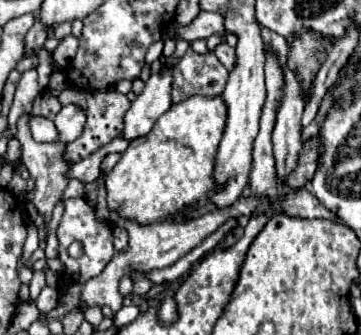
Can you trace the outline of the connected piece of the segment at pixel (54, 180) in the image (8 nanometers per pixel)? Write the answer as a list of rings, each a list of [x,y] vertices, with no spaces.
[[[23,115],[23,117],[17,121],[17,139],[19,139],[21,147],[23,147],[23,161],[25,161],[29,173],[31,173],[31,177],[33,177],[33,181],[35,181],[35,187],[33,187],[33,191],[27,193],[25,201],[31,203],[31,205],[43,215],[45,223],[49,225],[53,207],[55,207],[55,203],[61,199],[65,187],[69,185],[67,171],[69,171],[71,165],[69,165],[69,161],[63,157],[63,155],[65,155],[65,149],[67,149],[67,143],[57,141],[57,143],[53,143],[53,145],[45,145],[45,143],[33,141],[33,137],[31,137],[31,133],[29,133],[29,115]]]

